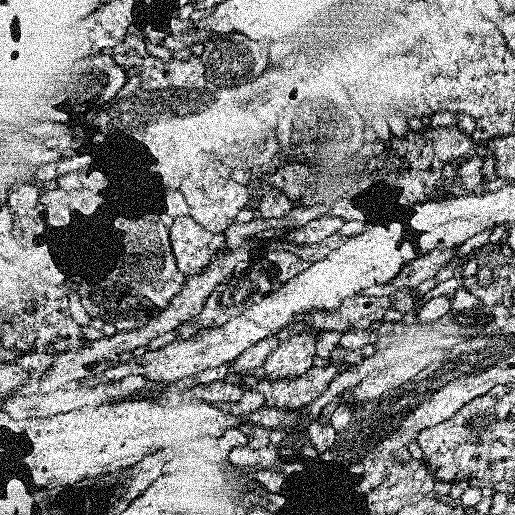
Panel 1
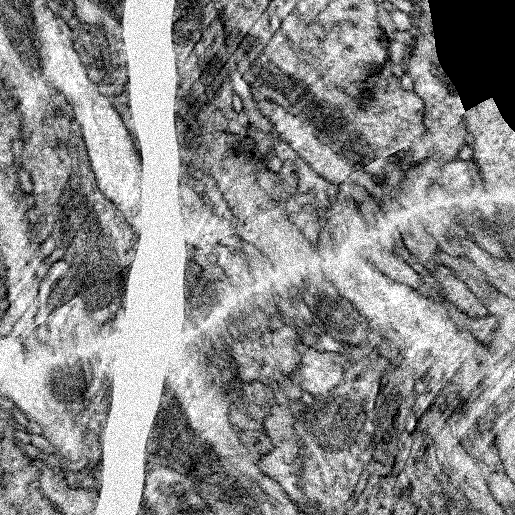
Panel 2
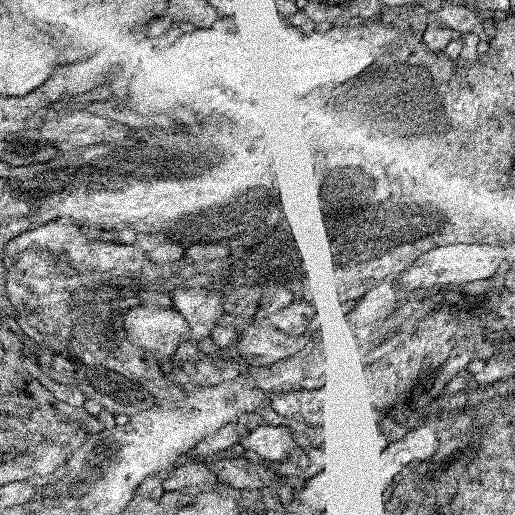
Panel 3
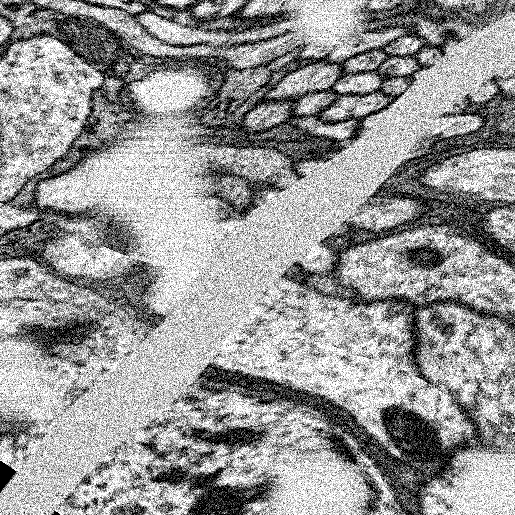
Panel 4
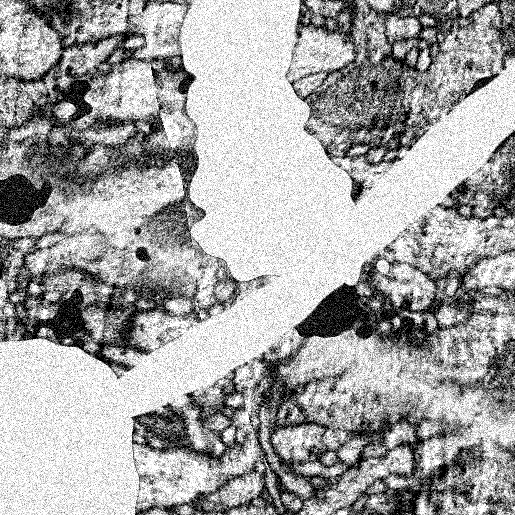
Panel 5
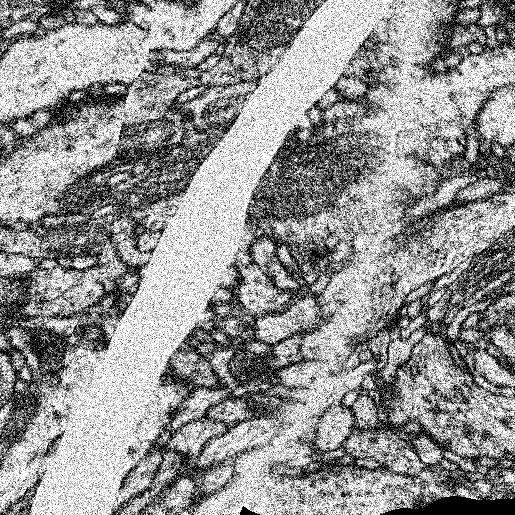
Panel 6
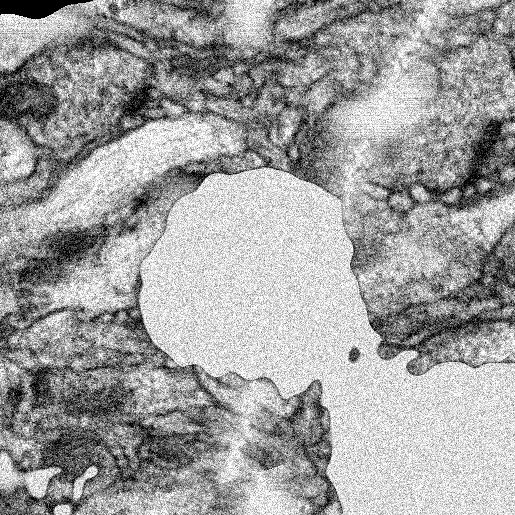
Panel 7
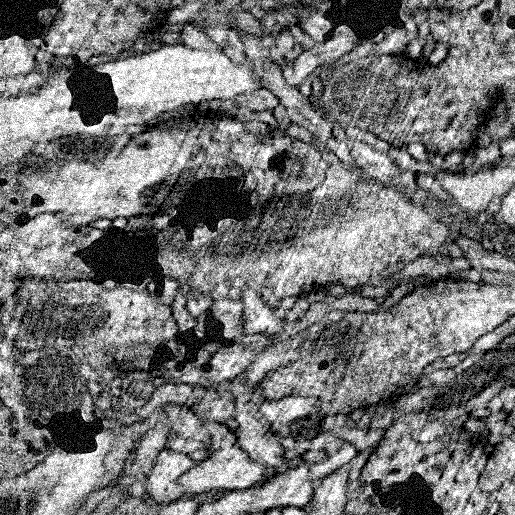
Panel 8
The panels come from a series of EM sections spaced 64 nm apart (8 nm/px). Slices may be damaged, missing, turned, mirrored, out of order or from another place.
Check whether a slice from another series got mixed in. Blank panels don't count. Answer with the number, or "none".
4

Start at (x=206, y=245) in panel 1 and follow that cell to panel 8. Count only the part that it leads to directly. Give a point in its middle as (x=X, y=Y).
(x=96, y=327)

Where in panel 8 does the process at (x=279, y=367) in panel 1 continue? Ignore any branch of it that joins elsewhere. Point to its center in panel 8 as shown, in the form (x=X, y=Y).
(x=297, y=418)

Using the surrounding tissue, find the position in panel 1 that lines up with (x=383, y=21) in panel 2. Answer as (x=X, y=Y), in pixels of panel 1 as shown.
(x=474, y=483)

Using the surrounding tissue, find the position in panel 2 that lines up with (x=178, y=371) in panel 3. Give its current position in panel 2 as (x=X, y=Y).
(x=354, y=343)

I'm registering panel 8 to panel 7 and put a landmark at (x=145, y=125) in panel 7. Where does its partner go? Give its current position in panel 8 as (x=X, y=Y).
(x=161, y=50)

